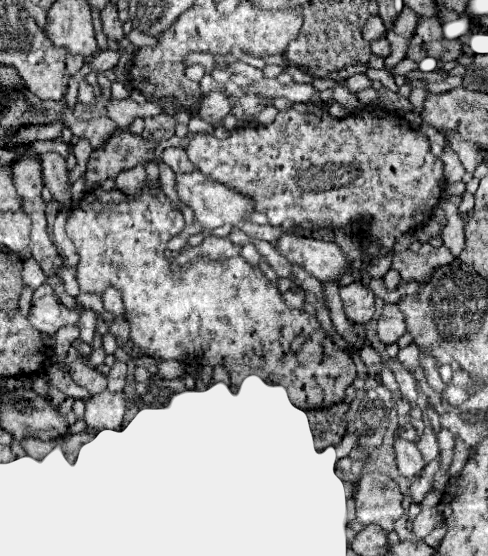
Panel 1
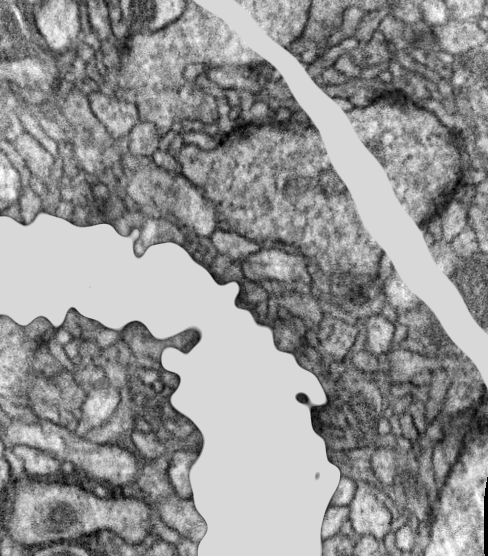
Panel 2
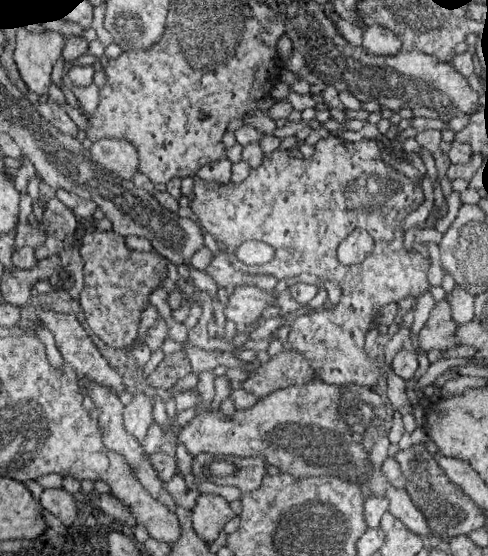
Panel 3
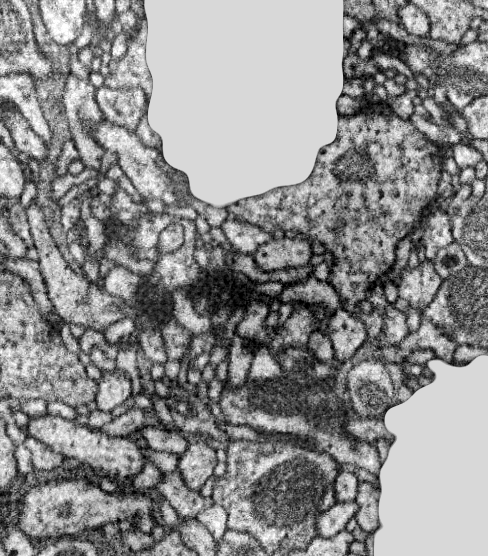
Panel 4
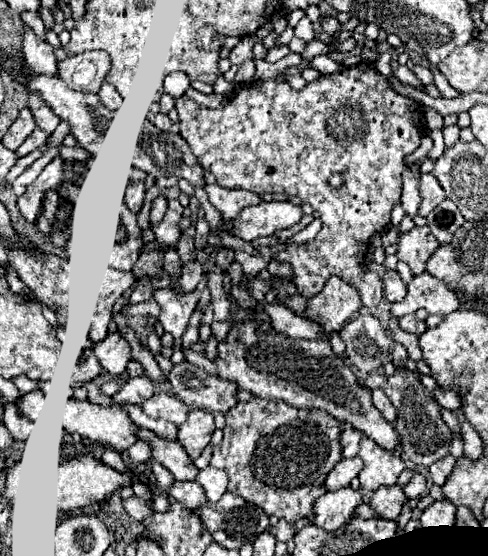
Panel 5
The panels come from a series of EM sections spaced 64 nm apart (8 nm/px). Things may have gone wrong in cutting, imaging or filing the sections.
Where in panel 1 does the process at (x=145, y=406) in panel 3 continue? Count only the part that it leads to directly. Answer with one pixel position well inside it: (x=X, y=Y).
(x=105, y=412)

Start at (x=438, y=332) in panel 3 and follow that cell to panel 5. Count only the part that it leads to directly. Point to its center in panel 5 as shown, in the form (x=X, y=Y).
(x=416, y=247)

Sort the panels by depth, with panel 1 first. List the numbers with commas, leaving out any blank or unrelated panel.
1, 2, 4, 5, 3

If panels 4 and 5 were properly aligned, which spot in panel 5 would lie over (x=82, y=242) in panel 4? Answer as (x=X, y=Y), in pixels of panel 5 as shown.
(x=33, y=207)

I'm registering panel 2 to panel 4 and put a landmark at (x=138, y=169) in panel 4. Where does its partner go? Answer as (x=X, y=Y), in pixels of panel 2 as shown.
(x=130, y=175)

